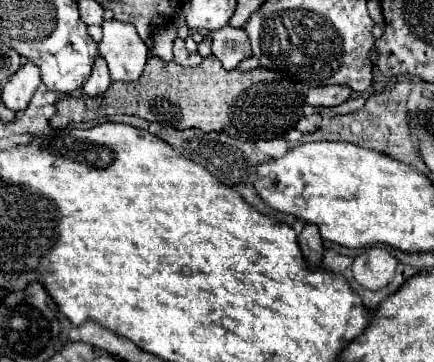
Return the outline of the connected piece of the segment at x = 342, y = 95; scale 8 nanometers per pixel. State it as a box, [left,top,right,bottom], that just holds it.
[306,85,350,107]

